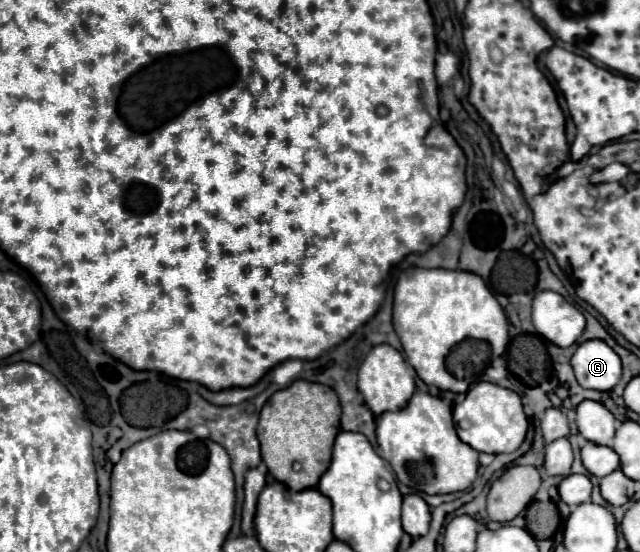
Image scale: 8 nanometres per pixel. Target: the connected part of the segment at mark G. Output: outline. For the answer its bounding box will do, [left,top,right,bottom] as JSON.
[572,339,622,391]

